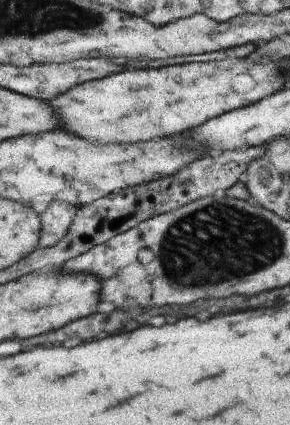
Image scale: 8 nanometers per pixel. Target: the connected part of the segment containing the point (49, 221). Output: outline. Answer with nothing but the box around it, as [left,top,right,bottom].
[39,201,78,247]

